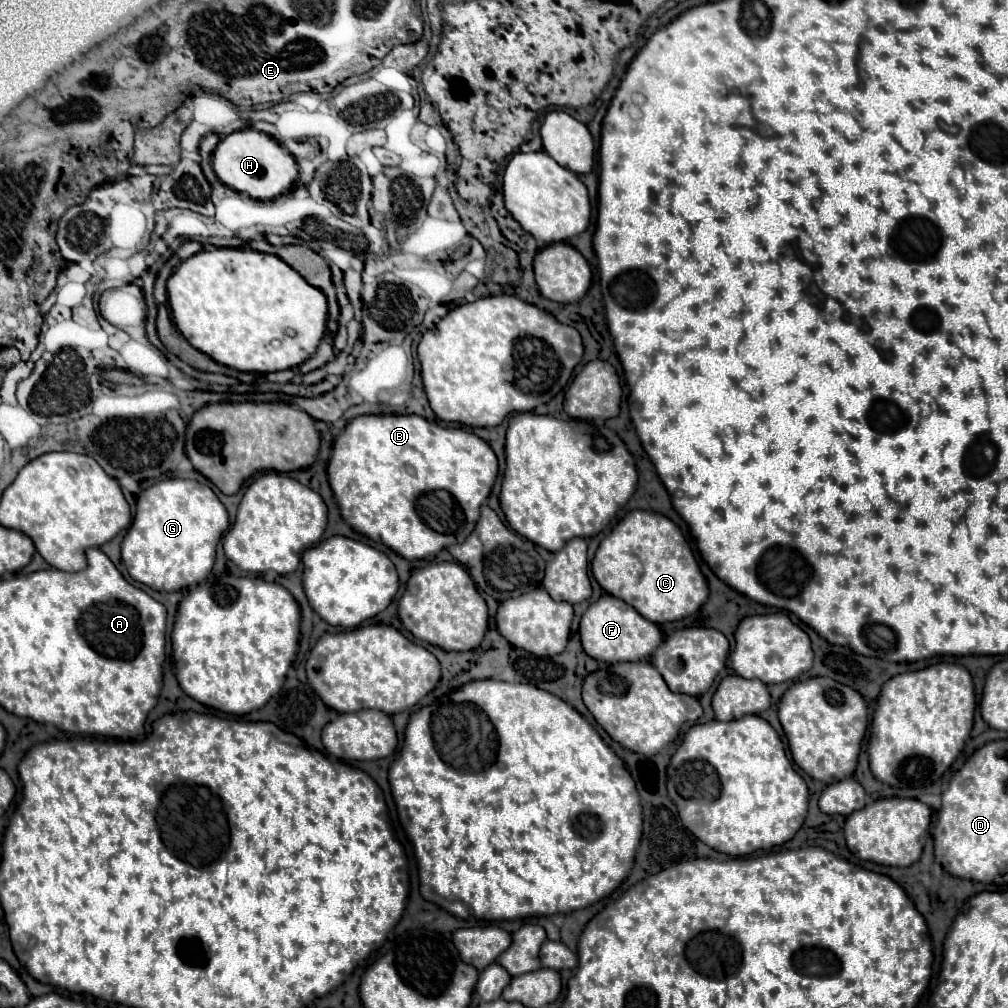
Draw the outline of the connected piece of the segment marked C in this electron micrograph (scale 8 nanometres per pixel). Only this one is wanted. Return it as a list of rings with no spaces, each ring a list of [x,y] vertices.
[[[634,510],[600,542],[592,574],[612,596],[634,606],[646,620],[664,624],[694,614],[708,596],[708,584],[682,530],[664,514]]]

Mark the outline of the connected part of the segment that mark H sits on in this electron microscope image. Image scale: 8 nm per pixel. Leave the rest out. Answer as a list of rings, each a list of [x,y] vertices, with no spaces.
[[[244,128],[228,134],[214,150],[212,166],[216,176],[238,192],[246,192],[254,200],[272,200],[278,194],[292,188],[298,178],[298,168],[294,156],[284,150],[272,136],[258,132],[254,128]]]

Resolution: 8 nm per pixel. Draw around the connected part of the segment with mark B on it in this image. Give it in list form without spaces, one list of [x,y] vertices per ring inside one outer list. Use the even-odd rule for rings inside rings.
[[[358,416],[350,420],[336,438],[328,462],[328,480],[342,518],[370,540],[392,548],[408,560],[422,560],[430,554],[466,540],[474,530],[480,506],[488,498],[498,476],[498,458],[494,450],[476,434],[462,428],[444,428],[422,416]]]

